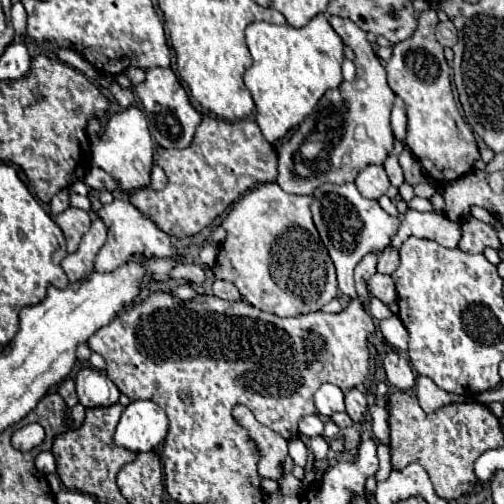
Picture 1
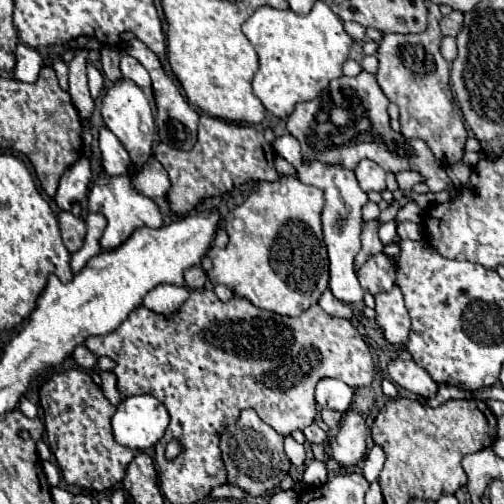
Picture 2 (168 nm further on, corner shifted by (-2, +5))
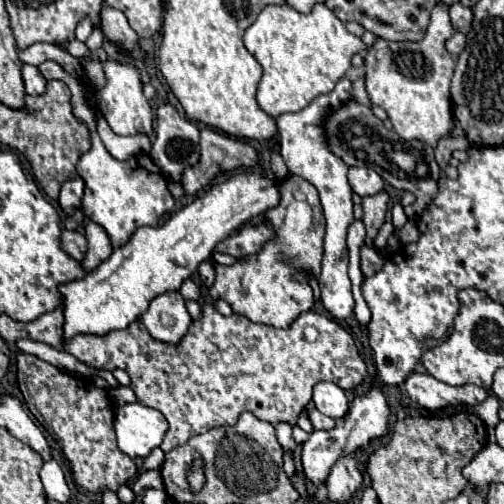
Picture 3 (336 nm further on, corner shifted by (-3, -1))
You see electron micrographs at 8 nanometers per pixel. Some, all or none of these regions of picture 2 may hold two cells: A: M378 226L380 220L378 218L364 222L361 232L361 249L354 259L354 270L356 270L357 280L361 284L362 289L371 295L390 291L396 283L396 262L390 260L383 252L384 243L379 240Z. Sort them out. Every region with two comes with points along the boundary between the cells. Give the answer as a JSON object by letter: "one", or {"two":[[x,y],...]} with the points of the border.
{"A":{"two":[[381,253],[377,252],[371,255],[356,270]]}}

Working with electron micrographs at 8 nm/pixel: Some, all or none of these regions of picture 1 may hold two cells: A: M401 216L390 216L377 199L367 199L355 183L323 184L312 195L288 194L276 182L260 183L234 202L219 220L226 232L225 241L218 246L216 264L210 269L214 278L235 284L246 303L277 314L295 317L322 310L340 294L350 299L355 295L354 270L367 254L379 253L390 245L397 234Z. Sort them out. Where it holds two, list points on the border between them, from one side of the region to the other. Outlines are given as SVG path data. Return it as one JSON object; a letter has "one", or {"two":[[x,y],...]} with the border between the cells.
{"A":{"two":[[312,195],[309,206],[311,219],[334,265],[337,287],[340,293]]}}

